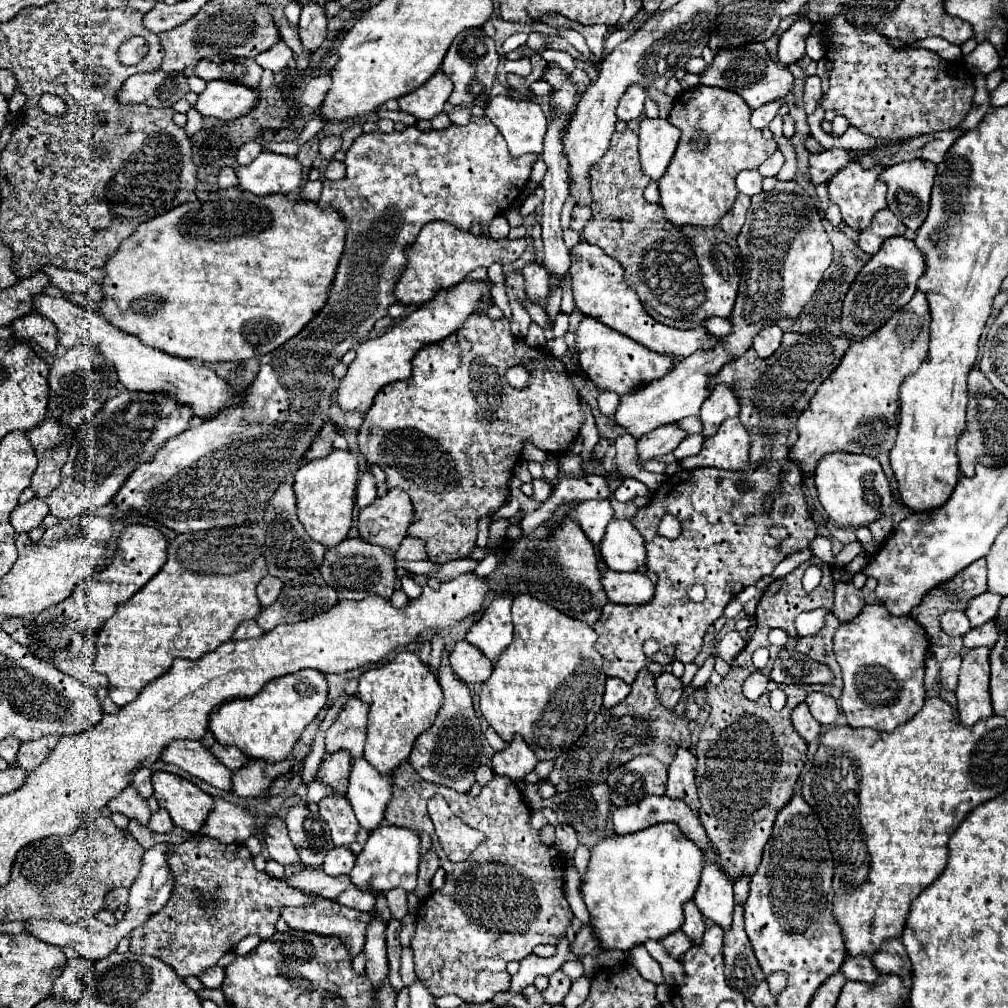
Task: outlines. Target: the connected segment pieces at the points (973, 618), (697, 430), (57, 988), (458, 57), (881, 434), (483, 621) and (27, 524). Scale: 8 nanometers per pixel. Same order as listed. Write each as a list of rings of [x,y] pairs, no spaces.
[[[985,592],[985,594],[979,594],[977,598],[973,598],[973,602],[969,602],[969,610],[965,614],[967,614],[971,626],[977,628],[977,626],[997,618],[999,606],[1001,606],[1001,596]]]
[[[699,416],[681,420],[681,422],[675,422],[675,424],[681,424],[689,434],[703,434],[703,430],[701,430],[701,418]]]
[[[77,958],[77,960],[69,960],[63,974],[55,980],[53,984],[53,992],[51,996],[55,1000],[61,1000],[61,1002],[73,1002],[77,1004],[81,1000],[81,978],[85,974],[85,970],[93,966],[91,960],[87,958]]]
[[[469,28],[463,30],[453,44],[449,46],[441,70],[451,78],[453,82],[453,92],[449,96],[449,104],[453,106],[485,106],[489,102],[489,94],[491,94],[491,86],[495,82],[495,70],[499,64],[499,54],[495,48],[493,38],[489,38],[487,34],[483,34],[477,28]]]
[[[917,290],[911,302],[897,310],[885,326],[869,334],[869,338],[849,342],[841,364],[817,388],[797,422],[799,440],[789,454],[803,464],[805,476],[815,470],[823,454],[833,450],[877,456],[893,448],[899,424],[899,386],[927,358],[929,322],[927,298]]]
[[[511,590],[505,596],[495,596],[495,600],[483,610],[479,620],[467,630],[467,640],[481,652],[485,652],[493,662],[497,662],[499,654],[509,646],[513,638],[511,600]]]
[[[31,498],[27,504],[17,506],[11,514],[11,524],[15,528],[15,532],[29,532],[37,526],[41,526],[43,518],[49,514],[49,506],[45,504],[43,498]]]

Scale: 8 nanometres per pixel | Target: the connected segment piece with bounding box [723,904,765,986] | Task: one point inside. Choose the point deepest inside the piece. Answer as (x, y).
(741, 967)

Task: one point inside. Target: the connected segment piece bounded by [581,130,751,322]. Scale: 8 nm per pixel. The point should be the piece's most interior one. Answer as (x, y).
(684, 272)

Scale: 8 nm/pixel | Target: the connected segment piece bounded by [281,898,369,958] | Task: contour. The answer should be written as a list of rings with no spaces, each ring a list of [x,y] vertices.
[[[317,898],[309,906],[281,908],[281,918],[287,922],[287,926],[291,930],[301,930],[301,932],[313,932],[313,934],[319,934],[319,936],[341,938],[341,942],[347,946],[351,958],[361,954],[363,944],[365,944],[365,930],[367,930],[367,924],[369,924],[369,914],[367,912],[359,912],[359,910],[341,906],[337,900],[327,900],[327,898]]]

